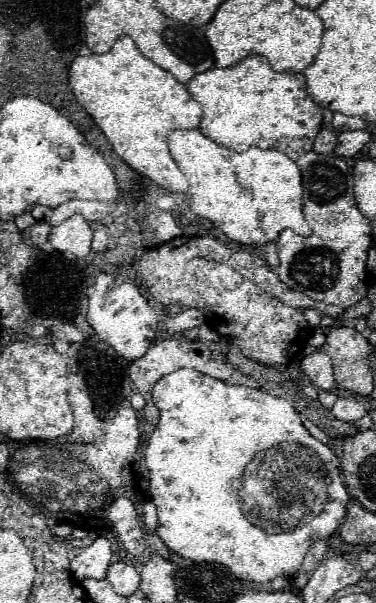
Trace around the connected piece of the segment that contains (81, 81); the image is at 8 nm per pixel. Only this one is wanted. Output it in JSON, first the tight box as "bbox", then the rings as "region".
{"bbox":[70,37,202,193],"region":[[[122,37],[116,41],[110,53],[106,55],[88,55],[76,57],[70,69],[70,87],[74,89],[76,97],[84,105],[84,109],[96,119],[104,135],[114,145],[114,151],[126,159],[136,171],[148,175],[156,185],[164,187],[170,193],[188,193],[188,179],[180,171],[178,163],[172,159],[168,149],[168,133],[174,129],[196,129],[202,123],[202,107],[192,97],[184,83],[178,83],[168,71],[154,65],[146,59],[136,43],[130,37]]]}

